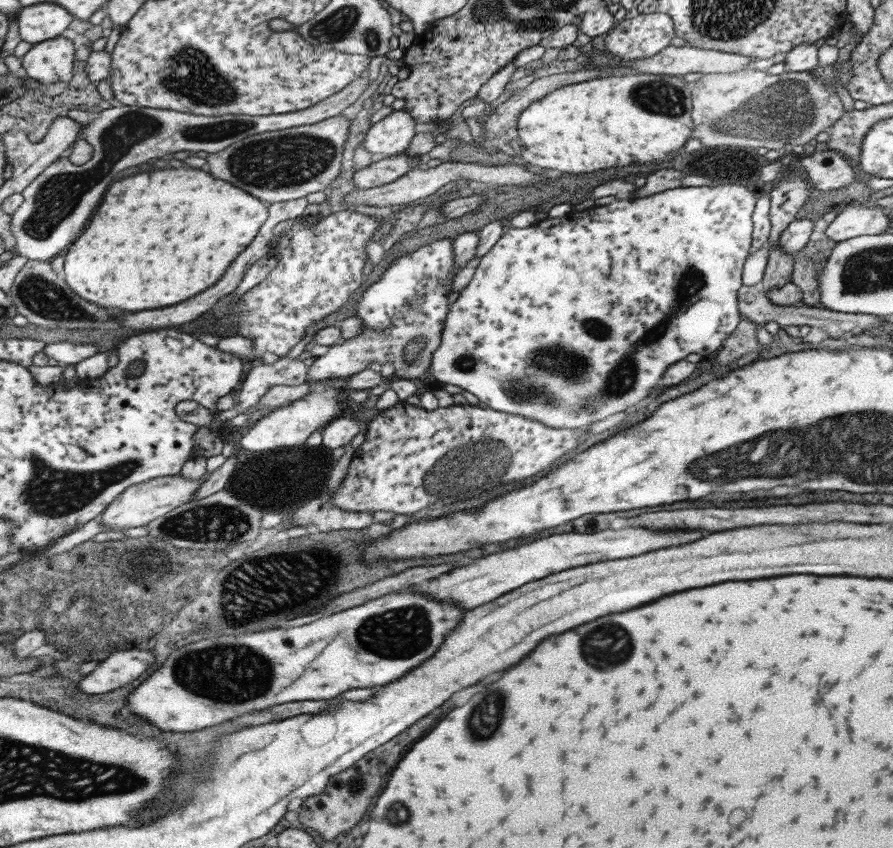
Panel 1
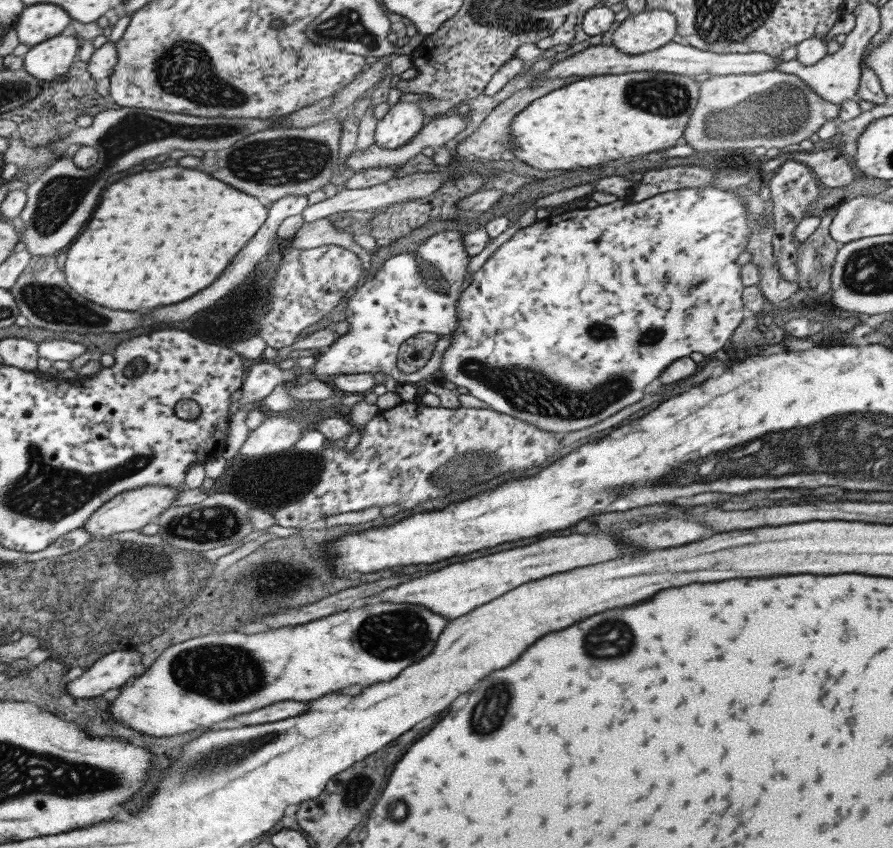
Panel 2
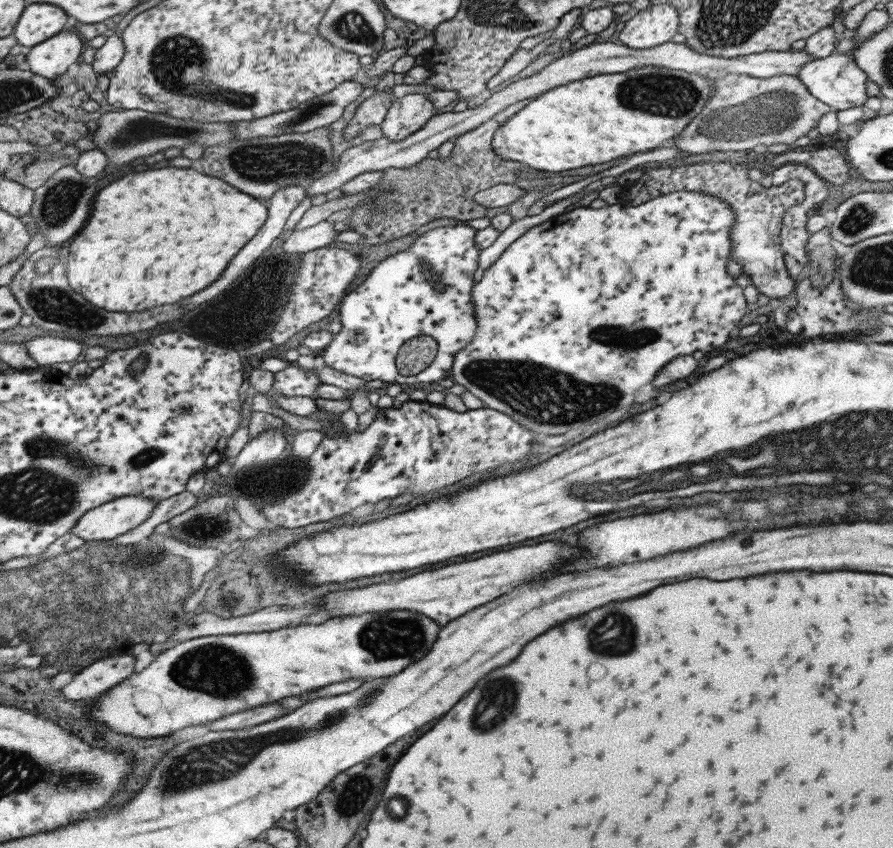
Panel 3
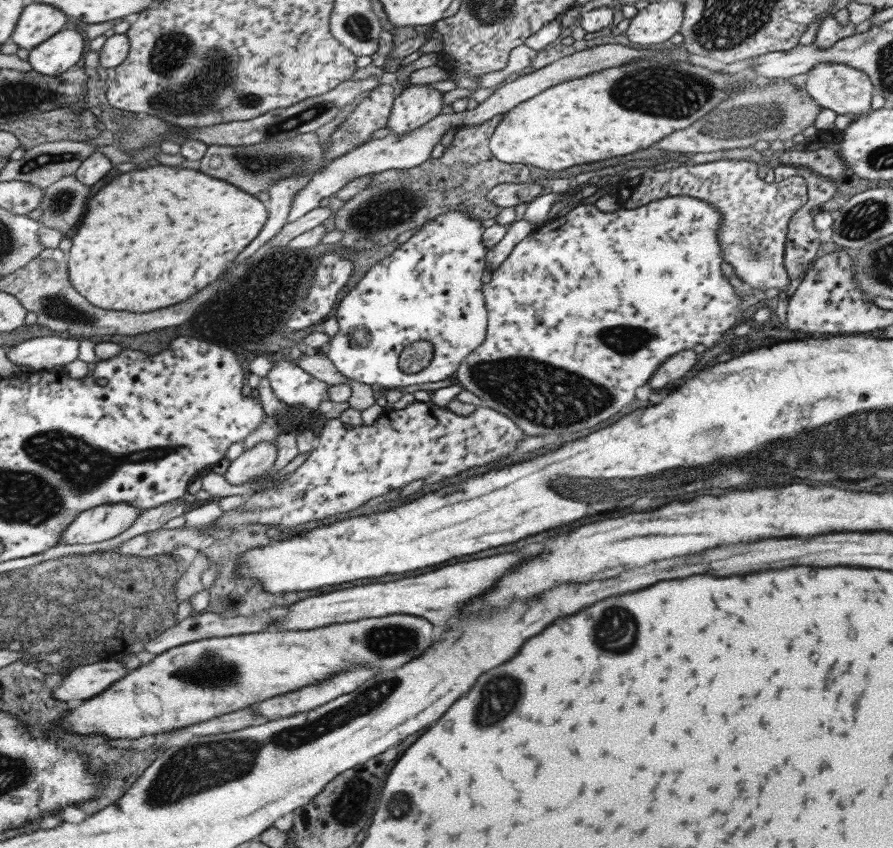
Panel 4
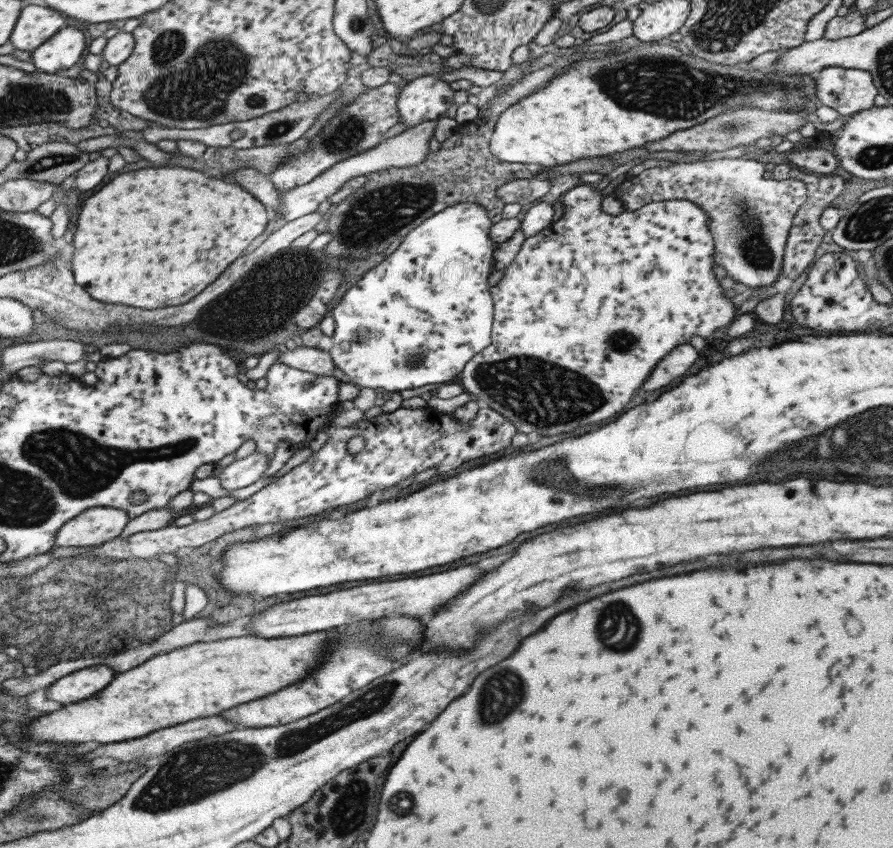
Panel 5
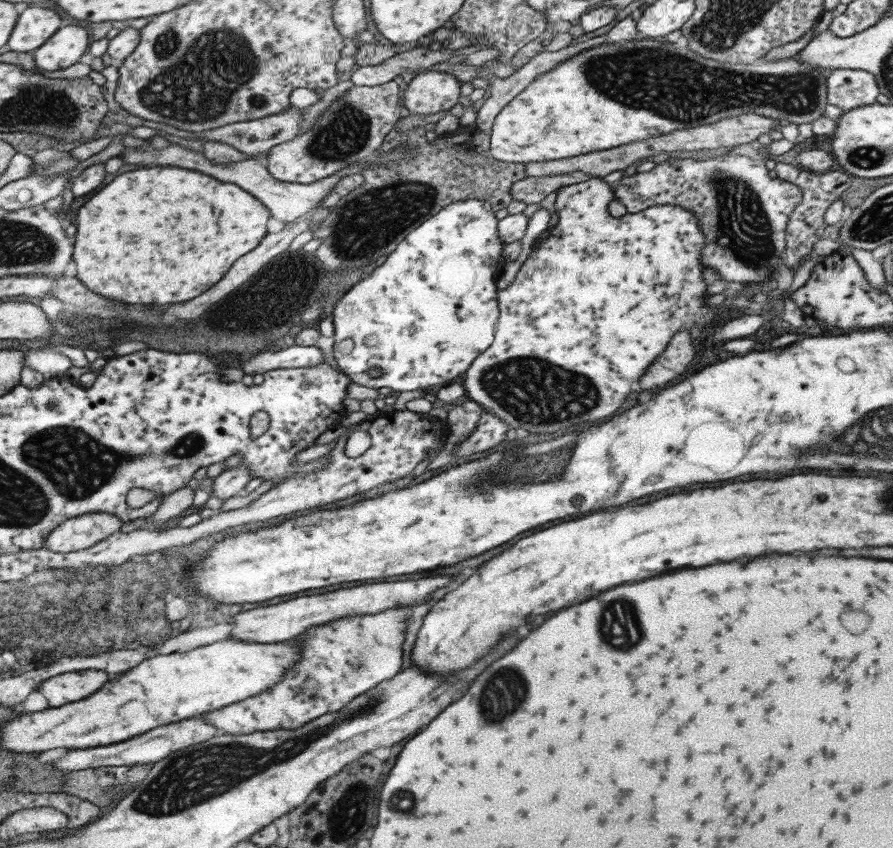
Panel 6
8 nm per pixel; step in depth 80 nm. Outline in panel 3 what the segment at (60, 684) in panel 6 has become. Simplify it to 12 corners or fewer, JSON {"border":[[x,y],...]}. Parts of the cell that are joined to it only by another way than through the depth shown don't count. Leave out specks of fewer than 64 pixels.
{"border":[[129,653],[105,656],[79,670],[60,691],[85,700],[133,673]]}

